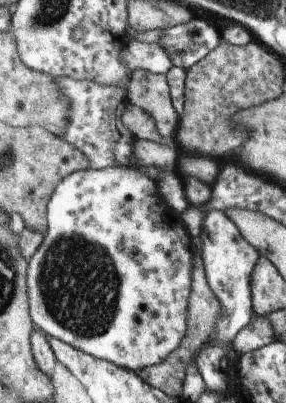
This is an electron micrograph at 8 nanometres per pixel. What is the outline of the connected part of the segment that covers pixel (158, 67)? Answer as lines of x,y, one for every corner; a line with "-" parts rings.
129,39
120,51
120,59
130,74
133,69
143,69
165,75
173,68
170,56
160,42
147,44

